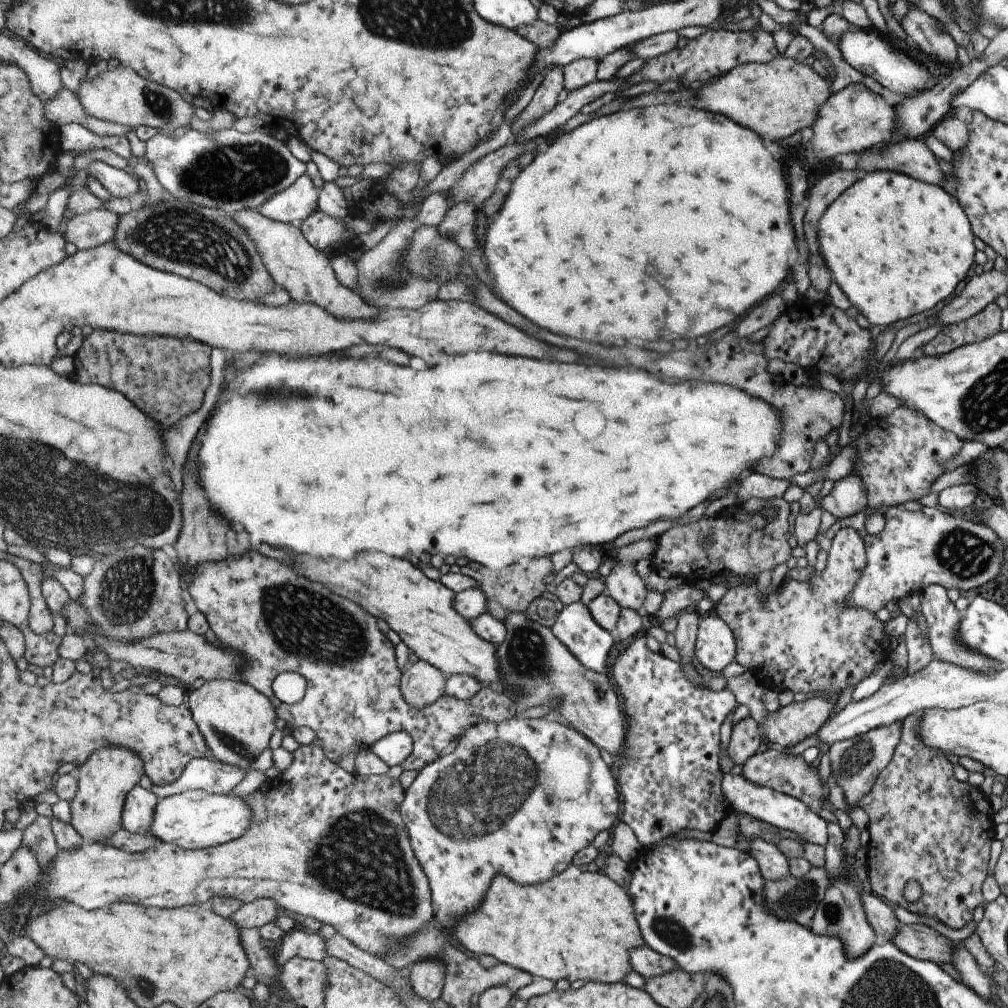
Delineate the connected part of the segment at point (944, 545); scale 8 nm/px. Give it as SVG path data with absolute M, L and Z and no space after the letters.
M887 508L885 512L885 528L869 536L865 532L865 518L869 510L863 510L855 516L837 518L835 524L827 532L815 534L815 544L819 546L817 562L813 564L813 572L825 570L827 550L831 546L837 530L853 528L865 546L865 568L861 576L853 584L853 590L847 594L845 606L867 610L875 614L885 608L889 602L899 602L907 594L921 594L923 588L941 586L945 590L957 590L961 594L973 594L975 588L995 580L1001 568L1005 544L997 538L993 530L979 522L969 522L967 518L957 518L945 514L937 508L921 508L915 512L907 512L903 508Z

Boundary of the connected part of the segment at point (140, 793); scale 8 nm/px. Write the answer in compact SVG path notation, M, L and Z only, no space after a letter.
M143 786L133 788L125 802L125 830L133 834L149 834L159 800L161 798L155 792L145 790Z

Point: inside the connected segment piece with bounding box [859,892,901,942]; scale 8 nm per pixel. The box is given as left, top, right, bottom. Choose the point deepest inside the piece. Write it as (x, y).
(880, 917)

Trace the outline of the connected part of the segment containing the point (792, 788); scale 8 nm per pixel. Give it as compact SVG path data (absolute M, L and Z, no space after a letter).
M769 748L765 752L757 752L753 754L741 768L741 776L745 780L749 780L755 786L763 786L781 794L789 794L793 798L797 798L803 806L807 806L815 816L821 810L821 800L827 800L829 788L827 784L819 782L817 776L817 768L815 764L805 764L801 756L793 756L793 754L785 754L785 752L777 752L775 748Z

